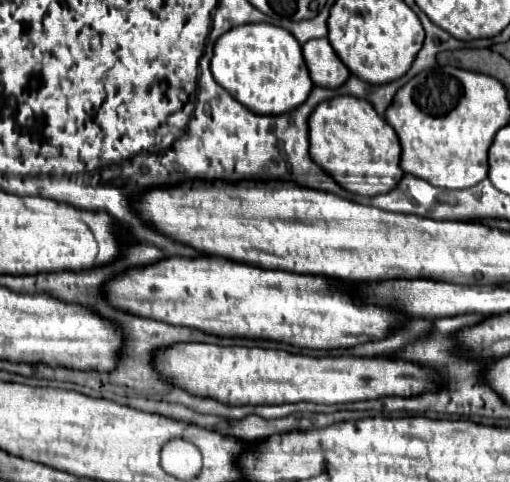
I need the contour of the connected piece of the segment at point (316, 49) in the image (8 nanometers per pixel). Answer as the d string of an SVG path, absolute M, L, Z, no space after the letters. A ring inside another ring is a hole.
M315 38L303 44L303 56L315 86L337 88L349 78L349 70L333 52L327 38Z

